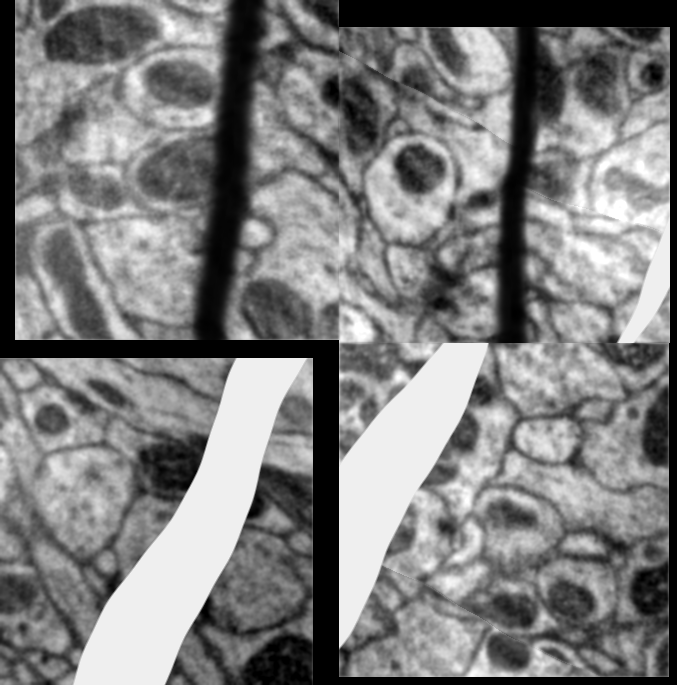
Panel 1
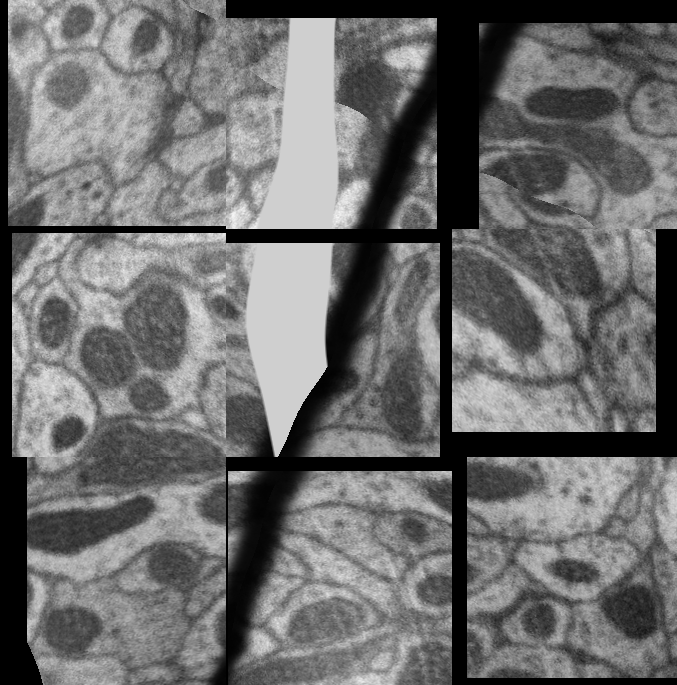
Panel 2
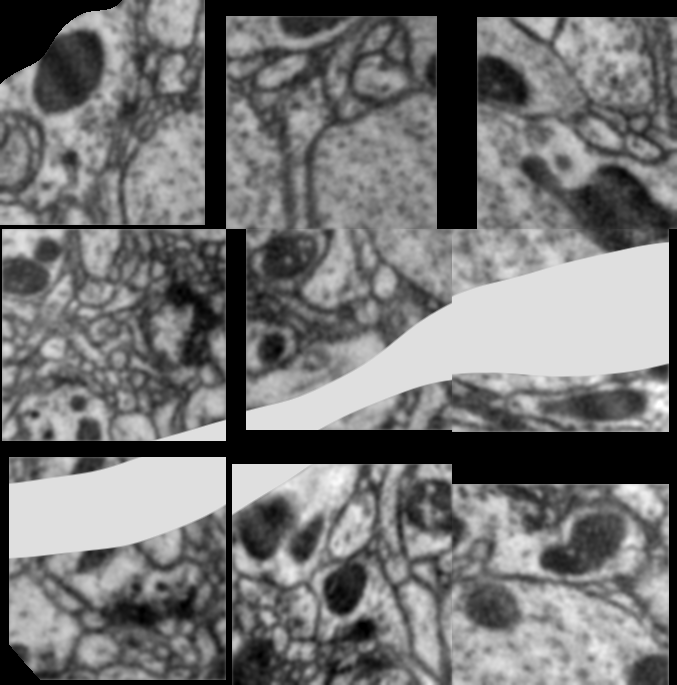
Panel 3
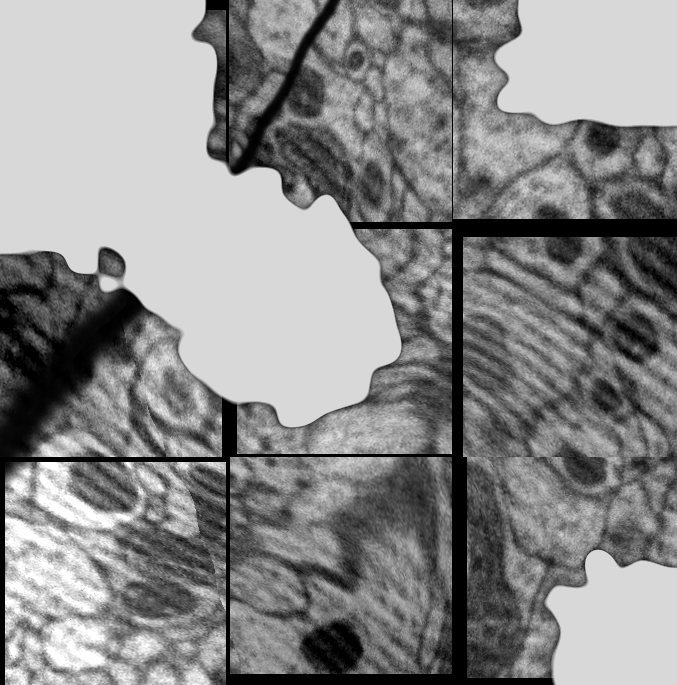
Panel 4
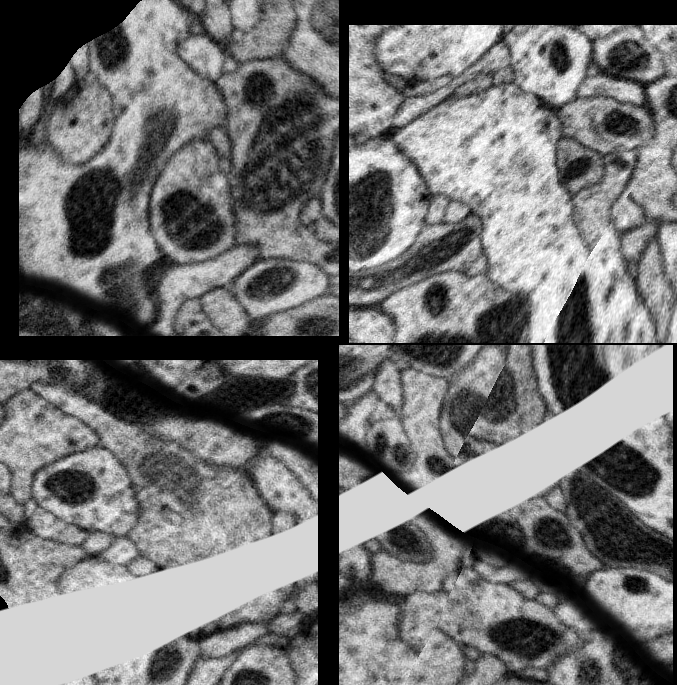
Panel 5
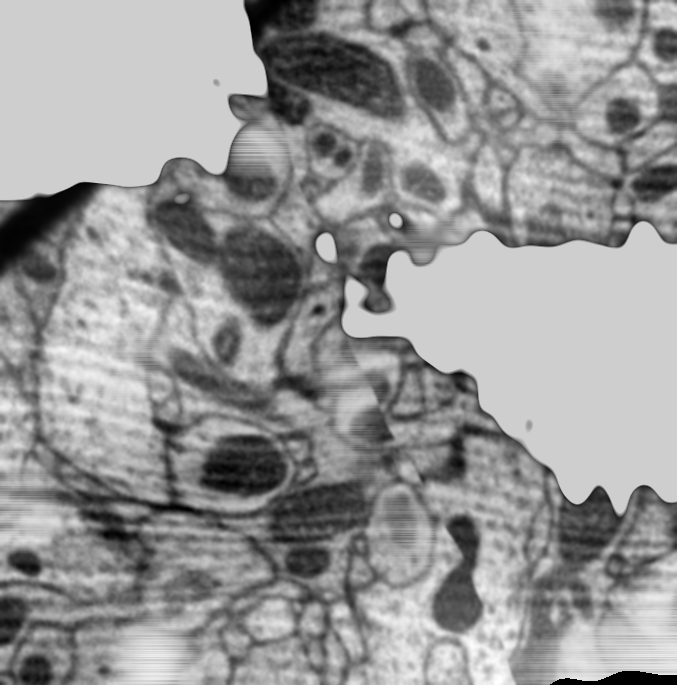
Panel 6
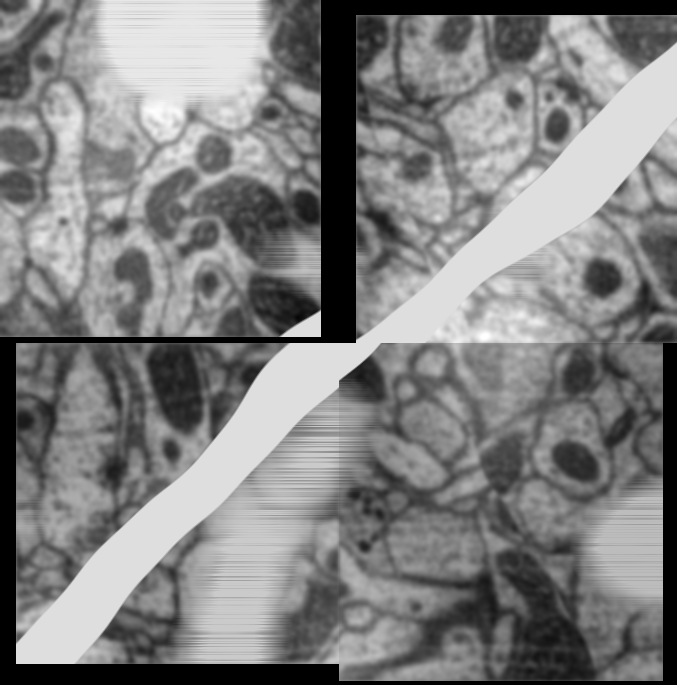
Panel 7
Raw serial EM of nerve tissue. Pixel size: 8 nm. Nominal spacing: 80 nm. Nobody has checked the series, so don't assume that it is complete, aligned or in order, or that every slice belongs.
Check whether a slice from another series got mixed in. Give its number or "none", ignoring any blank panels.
3

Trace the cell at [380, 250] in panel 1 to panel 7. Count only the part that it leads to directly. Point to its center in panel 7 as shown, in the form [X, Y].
[176, 634]

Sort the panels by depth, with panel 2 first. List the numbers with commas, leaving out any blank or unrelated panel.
2, 5, 6, 4, 7, 1

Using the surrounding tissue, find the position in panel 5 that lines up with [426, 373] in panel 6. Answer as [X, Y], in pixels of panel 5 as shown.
[215, 324]

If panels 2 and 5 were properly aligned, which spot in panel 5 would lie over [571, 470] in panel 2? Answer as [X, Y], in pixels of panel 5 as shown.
[470, 134]

